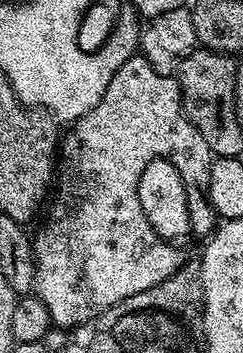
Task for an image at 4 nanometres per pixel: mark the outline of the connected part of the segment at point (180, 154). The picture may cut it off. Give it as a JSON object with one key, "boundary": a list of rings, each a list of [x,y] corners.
{"boundary":[[[142,54],[128,58],[128,62],[124,62],[124,66],[120,66],[120,70],[116,70],[116,74],[112,74],[112,82],[108,82],[108,90],[104,90],[104,98],[100,98],[100,102],[96,102],[96,106],[92,106],[92,110],[88,110],[88,114],[84,114],[79,120],[73,121],[69,128],[70,133],[67,136],[65,133],[61,137],[60,159],[56,164],[56,176],[59,181],[62,179],[62,189],[59,190],[58,197],[55,198],[54,205],[51,206],[50,213],[46,216],[46,221],[39,226],[38,233],[34,232],[32,236],[35,260],[34,288],[37,297],[47,307],[51,325],[55,329],[78,328],[81,324],[88,323],[89,320],[90,323],[97,321],[98,317],[106,309],[111,308],[113,304],[118,304],[132,294],[140,294],[160,282],[164,282],[172,274],[176,274],[178,267],[184,263],[184,256],[181,256],[174,249],[176,248],[175,245],[159,237],[156,230],[149,224],[148,218],[145,217],[144,211],[141,209],[140,200],[137,198],[137,183],[140,182],[141,171],[148,166],[148,162],[152,162],[153,159],[166,159],[174,165],[176,170],[182,172],[184,186],[187,190],[191,225],[196,226],[197,230],[199,228],[200,231],[209,233],[216,224],[214,208],[208,199],[212,163],[212,153],[208,142],[204,142],[204,138],[200,138],[200,130],[196,130],[196,126],[192,126],[192,122],[182,111],[182,91],[177,79],[173,75],[165,76],[160,73],[155,66],[152,66],[152,62],[146,60]]]}

